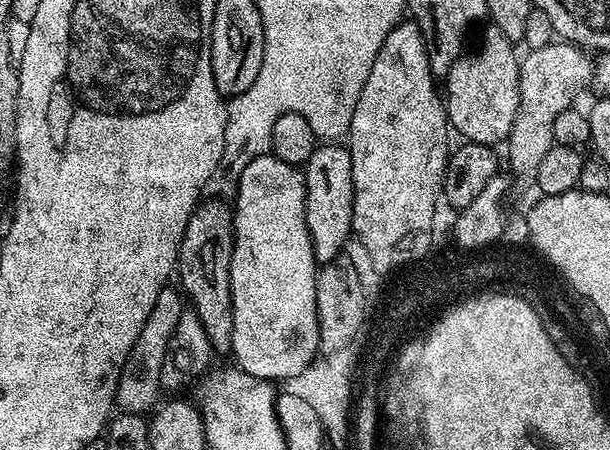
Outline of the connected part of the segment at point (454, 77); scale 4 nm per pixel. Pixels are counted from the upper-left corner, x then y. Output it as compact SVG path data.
M486 27L478 52L462 54L453 63L448 76L443 80L445 113L449 115L449 126L461 135L462 141L470 144L488 144L508 141L509 131L519 110L519 78L521 60L514 41L505 37L498 28Z

